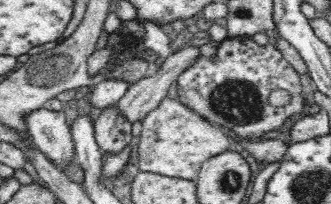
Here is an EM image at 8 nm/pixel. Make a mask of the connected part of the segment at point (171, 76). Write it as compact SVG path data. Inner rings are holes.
M186 47L186 49L178 50L170 54L159 66L151 66L151 71L144 75L142 79L138 79L136 83L130 84L126 93L120 101L117 101L117 109L121 111L130 121L143 120L154 107L158 107L158 103L168 95L167 91L172 83L176 83L178 76L186 71L193 63L198 61L200 51L198 47Z

